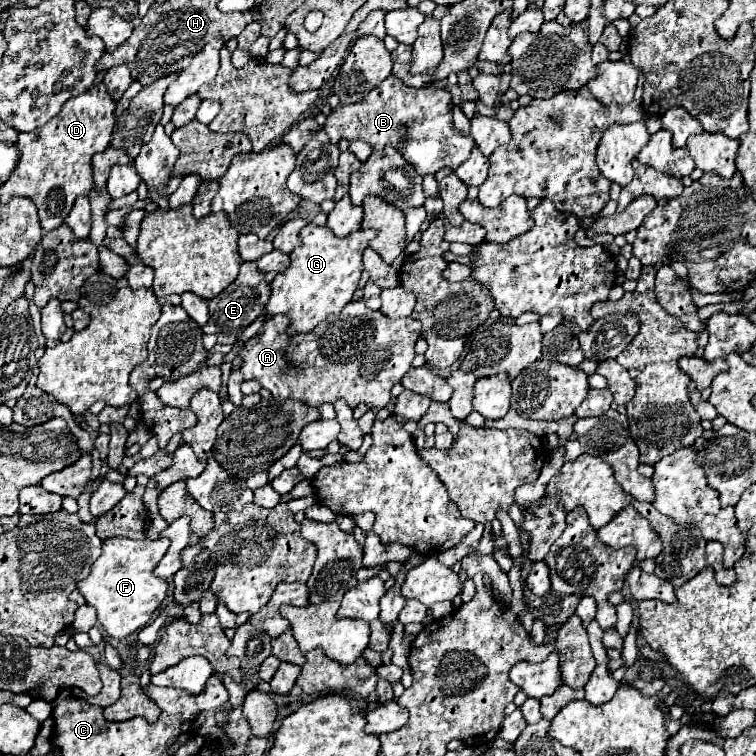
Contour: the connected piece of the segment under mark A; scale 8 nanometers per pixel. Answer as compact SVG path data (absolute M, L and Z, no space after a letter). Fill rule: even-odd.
M361 299L347 303L339 315L327 317L327 321L323 321L319 327L309 333L299 333L299 337L287 337L287 333L283 333L285 327L287 317L273 317L259 329L255 339L247 341L239 349L237 355L243 359L241 373L243 379L257 379L275 399L295 399L309 407L345 399L349 407L365 403L369 409L383 409L391 401L391 387L401 381L407 369L411 369L411 361L415 357L413 347L421 335L421 325L413 317L401 317L395 321L387 319L381 311L367 309Z

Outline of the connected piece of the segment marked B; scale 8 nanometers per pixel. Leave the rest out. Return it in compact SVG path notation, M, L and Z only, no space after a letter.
M389 75L363 101L335 107L323 129L331 143L337 143L339 139L363 139L373 147L373 151L381 151L385 145L391 145L399 149L399 153L415 167L415 171L429 175L437 173L441 167L457 169L469 157L469 153L463 153L469 145L467 139L453 129L451 109L453 103L449 91L437 89L433 85L415 89Z

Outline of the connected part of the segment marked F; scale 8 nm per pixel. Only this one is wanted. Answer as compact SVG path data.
M127 537L103 539L103 553L91 565L91 573L77 585L77 591L85 597L87 605L97 609L97 621L103 631L113 639L123 639L143 629L153 611L165 599L167 581L153 577L153 569L169 547L169 539L141 539L133 541Z

